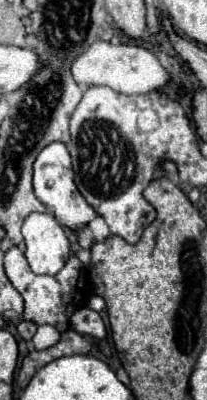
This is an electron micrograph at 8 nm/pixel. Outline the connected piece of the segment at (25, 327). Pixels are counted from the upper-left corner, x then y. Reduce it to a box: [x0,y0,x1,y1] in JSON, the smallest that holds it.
[16,320,37,342]

